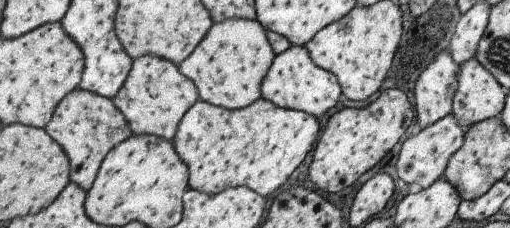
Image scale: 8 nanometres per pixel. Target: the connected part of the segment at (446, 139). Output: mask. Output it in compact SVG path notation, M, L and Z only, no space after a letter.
M453 113L444 116L403 143L396 161L398 177L408 185L416 183L422 189L430 187L437 179L443 178L449 159L462 147L464 138L465 131L458 125L456 116Z

